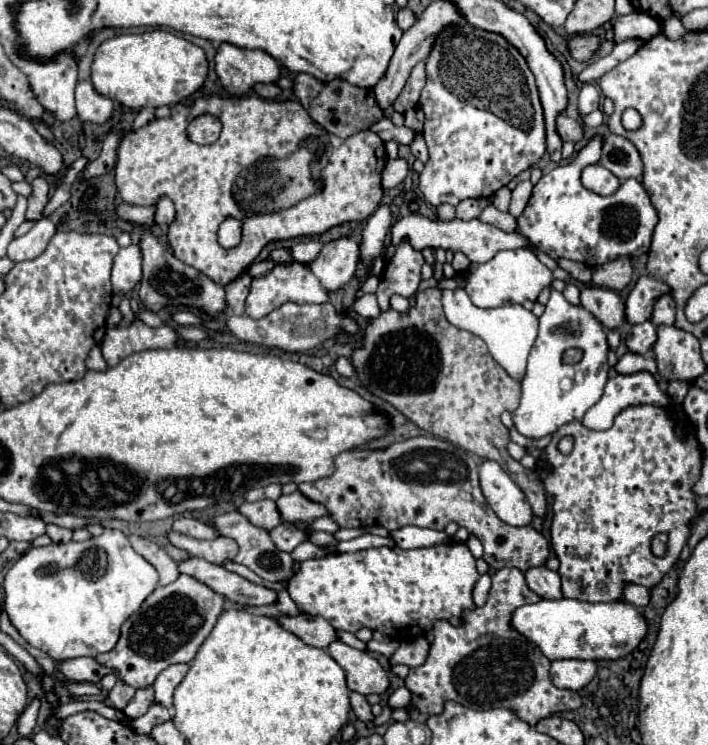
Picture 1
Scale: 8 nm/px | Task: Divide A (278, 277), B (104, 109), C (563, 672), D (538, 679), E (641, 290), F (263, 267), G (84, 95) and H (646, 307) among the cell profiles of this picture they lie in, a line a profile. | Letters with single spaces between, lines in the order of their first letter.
A
B G
C
D
E H
F

